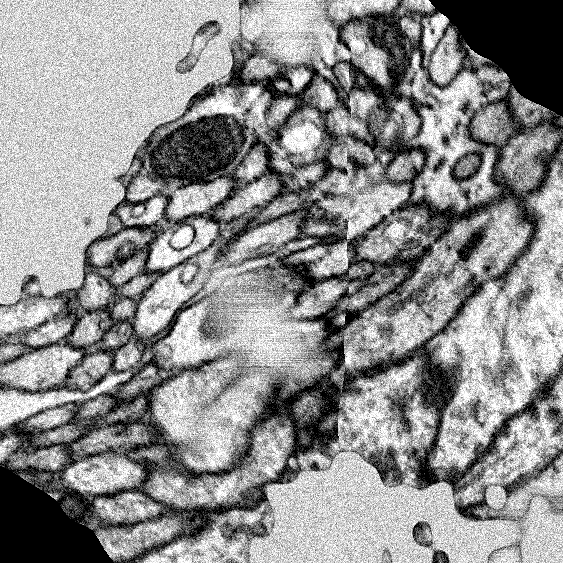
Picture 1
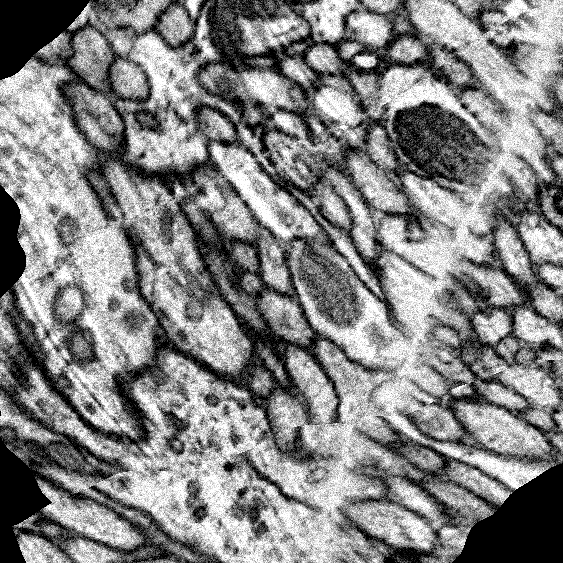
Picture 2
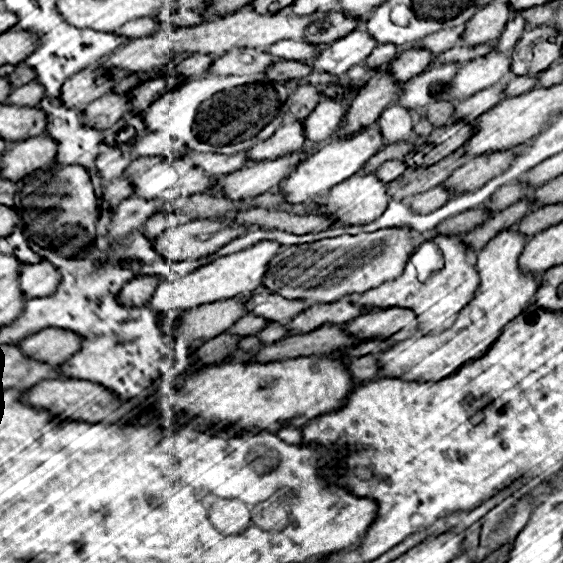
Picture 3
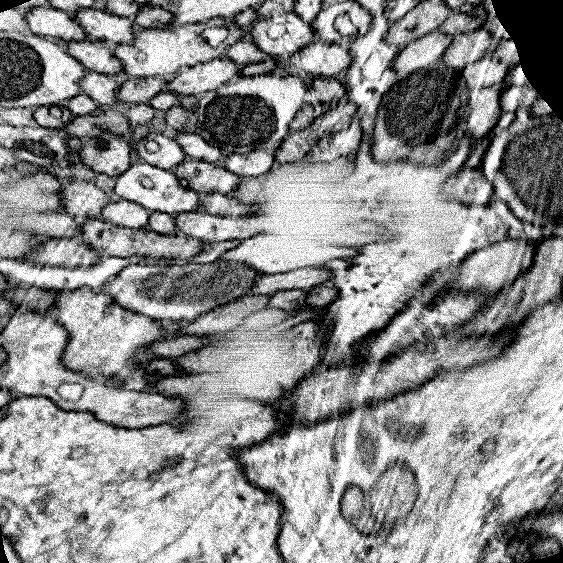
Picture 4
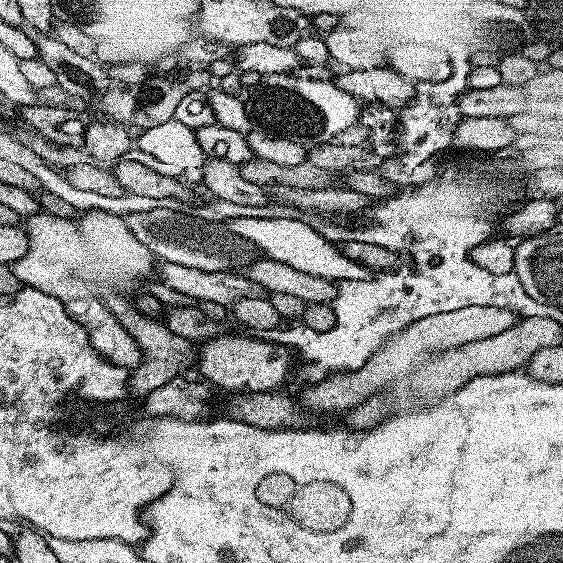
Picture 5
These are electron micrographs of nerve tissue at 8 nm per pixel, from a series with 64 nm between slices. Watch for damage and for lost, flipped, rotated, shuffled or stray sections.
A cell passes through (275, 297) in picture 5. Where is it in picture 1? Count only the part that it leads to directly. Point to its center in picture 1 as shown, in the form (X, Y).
(359, 269)

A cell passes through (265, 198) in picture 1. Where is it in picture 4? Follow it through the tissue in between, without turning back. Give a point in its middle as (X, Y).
(198, 175)

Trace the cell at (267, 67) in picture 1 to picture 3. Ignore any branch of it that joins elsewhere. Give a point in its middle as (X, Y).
(143, 95)

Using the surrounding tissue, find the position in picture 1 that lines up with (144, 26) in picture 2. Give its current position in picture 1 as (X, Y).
(470, 72)

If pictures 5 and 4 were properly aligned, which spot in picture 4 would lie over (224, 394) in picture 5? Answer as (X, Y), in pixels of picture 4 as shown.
(259, 403)

